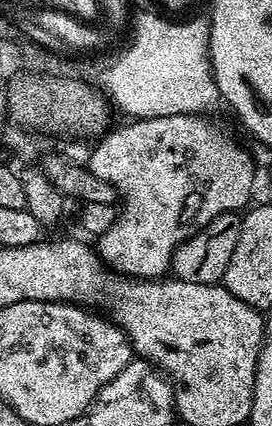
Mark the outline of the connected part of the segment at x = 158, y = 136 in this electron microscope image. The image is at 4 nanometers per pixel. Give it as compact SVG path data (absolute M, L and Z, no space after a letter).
M202 115L135 119L126 121L123 127L116 127L107 130L93 144L95 147L90 151L88 162L88 170L100 177L100 181L111 183L123 203L112 229L97 236L96 250L102 256L103 264L112 265L113 270L123 277L159 280L171 270L174 251L185 239L191 239L216 217L229 211L241 212L251 202L254 163L244 148L237 147Z

